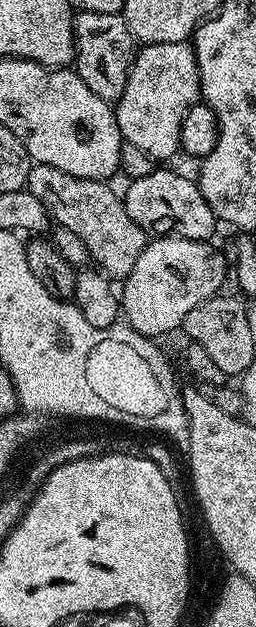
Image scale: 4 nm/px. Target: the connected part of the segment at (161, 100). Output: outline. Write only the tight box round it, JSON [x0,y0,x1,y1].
[114,42,201,161]

